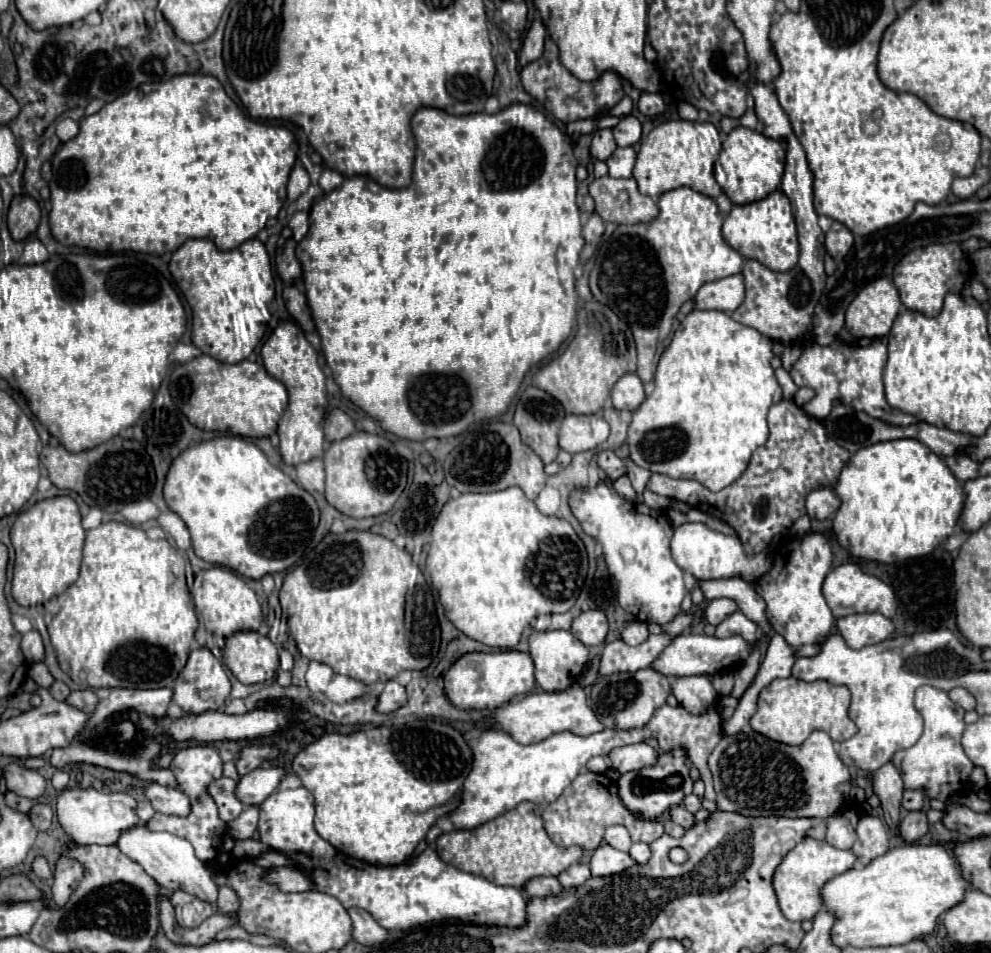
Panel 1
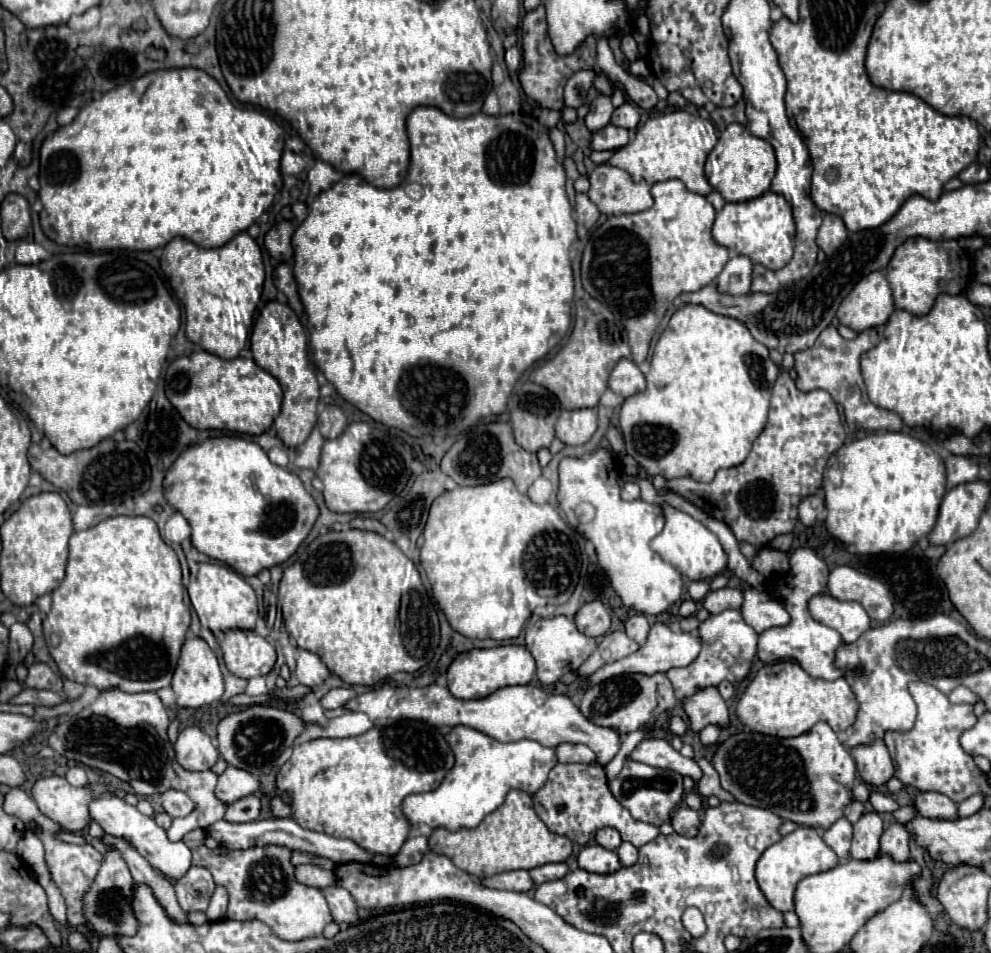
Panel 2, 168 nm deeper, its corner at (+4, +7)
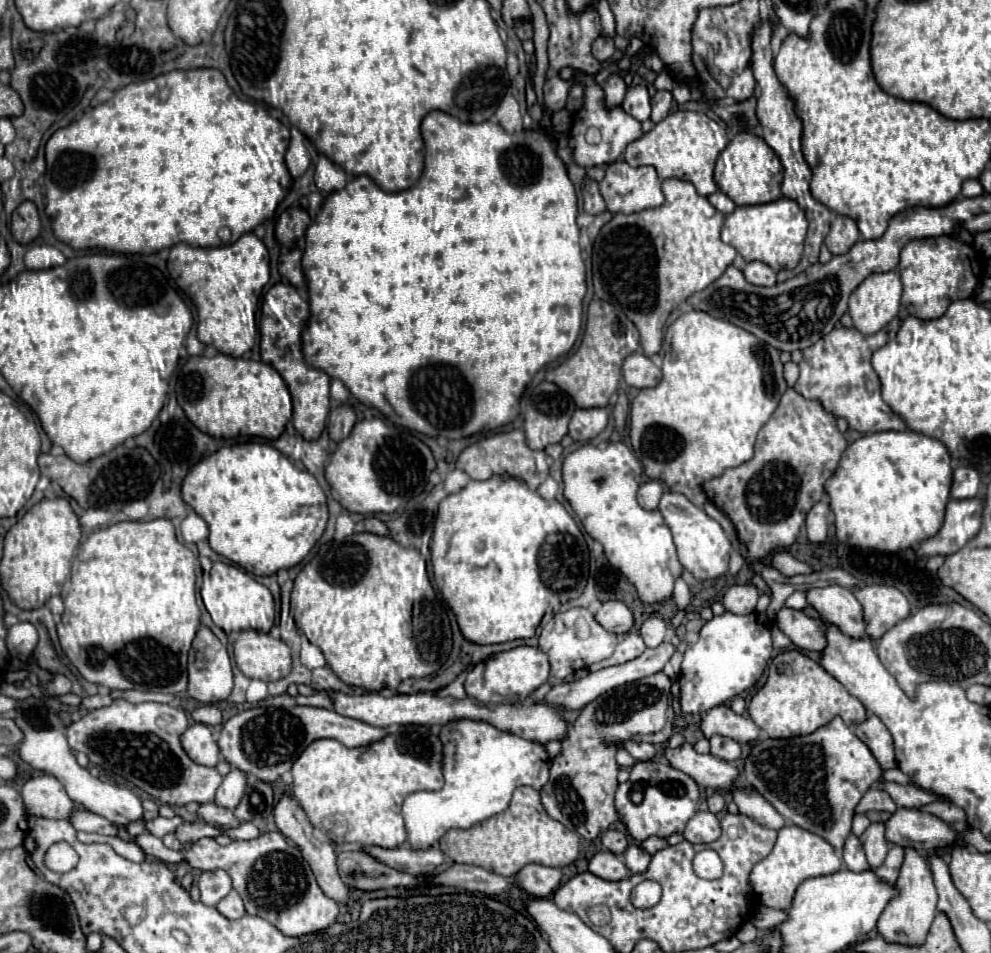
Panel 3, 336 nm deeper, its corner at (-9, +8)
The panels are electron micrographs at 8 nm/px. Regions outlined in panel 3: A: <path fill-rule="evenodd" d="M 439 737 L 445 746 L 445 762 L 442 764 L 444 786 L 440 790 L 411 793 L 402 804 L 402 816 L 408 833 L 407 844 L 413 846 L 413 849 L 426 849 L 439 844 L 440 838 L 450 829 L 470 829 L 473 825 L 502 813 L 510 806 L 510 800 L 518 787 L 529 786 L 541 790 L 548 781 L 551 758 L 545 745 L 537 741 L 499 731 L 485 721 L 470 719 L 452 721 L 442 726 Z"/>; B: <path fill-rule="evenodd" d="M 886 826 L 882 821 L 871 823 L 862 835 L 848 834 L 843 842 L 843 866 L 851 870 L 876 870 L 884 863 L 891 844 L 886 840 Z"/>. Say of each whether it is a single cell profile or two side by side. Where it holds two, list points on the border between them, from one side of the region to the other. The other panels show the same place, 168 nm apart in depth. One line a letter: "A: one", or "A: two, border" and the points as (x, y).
A: one
B: two, border (859, 836), (865, 859), (871, 868)

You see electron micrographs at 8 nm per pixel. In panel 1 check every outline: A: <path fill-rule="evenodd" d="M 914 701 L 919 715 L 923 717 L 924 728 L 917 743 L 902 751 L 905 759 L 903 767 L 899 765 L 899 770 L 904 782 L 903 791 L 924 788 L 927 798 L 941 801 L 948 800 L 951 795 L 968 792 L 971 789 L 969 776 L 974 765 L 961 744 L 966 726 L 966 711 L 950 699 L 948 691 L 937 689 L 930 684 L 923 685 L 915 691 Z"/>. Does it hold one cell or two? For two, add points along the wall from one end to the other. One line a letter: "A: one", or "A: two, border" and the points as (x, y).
A: one

